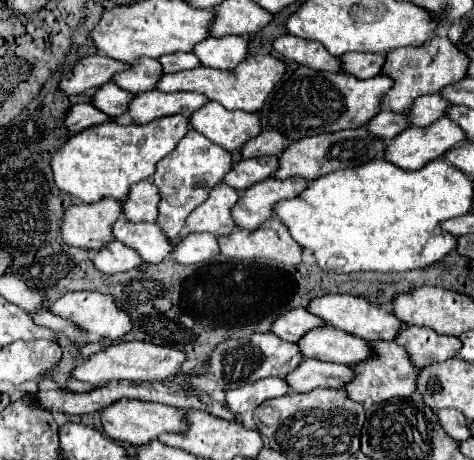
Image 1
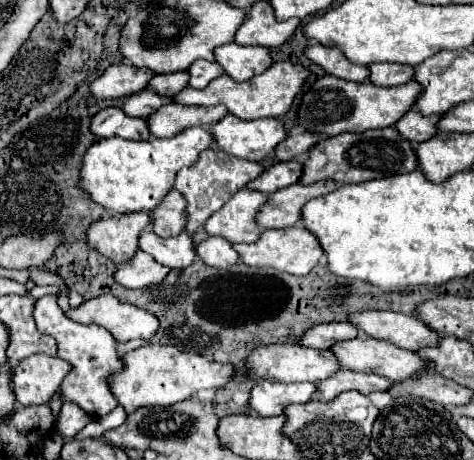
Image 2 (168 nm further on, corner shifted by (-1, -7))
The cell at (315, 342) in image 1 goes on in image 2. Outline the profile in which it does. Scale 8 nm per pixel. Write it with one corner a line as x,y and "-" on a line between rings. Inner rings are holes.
356,337
356,339
342,341
342,343
334,343
334,347
330,351
334,351
334,357
338,359
338,363
342,363
342,369
360,371
360,373
374,373
374,375
382,375
390,381
402,381
402,379
408,379
410,375
414,375
416,371
426,369
424,361
414,351
406,351
406,349
400,349
392,343
378,341
372,337
364,337
364,339

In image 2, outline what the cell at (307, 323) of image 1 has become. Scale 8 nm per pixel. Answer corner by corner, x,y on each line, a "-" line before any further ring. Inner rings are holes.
320,323
310,327
306,335
302,335
300,345
312,349
330,349
336,341
354,339
356,335
358,329
352,323

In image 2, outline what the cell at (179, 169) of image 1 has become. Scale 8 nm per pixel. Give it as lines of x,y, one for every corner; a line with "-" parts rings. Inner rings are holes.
210,147
210,151
202,151
202,155
198,155
198,163
194,163
194,167
182,169
176,175
174,181
174,189
180,191
180,195
184,195
186,199
186,231
188,235
194,235
198,227
204,225
204,221
218,211
226,199
230,199
238,189
246,187
246,183
254,177
258,177
264,171
262,165
254,163
254,161
246,161
246,159
238,159
234,155
228,155
224,151
216,151

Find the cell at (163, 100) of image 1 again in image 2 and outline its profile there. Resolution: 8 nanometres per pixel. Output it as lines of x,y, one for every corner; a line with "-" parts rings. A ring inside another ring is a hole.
168,103
166,107
160,107
154,111
154,115
148,117
148,127
154,137
172,137
180,133
182,129
200,125
210,127
218,119
226,115
226,107
214,105
214,107
186,107
178,103

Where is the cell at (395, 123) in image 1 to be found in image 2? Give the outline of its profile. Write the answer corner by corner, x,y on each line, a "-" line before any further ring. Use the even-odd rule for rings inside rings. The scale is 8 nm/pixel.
410,109
402,119
398,119
398,123
394,123
394,129
404,137
410,139
412,145
418,145
426,139
430,139
432,135
436,135
436,121
440,119
440,115
420,115
416,109

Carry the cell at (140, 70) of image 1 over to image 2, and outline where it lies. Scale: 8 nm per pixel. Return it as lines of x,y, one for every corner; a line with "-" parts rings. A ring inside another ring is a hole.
176,71
176,73
154,75
154,79
150,79
150,87
148,87
148,89
158,91
158,95
170,95
170,97
174,97
174,95
180,93
186,85
188,85
188,75
186,75
186,71

